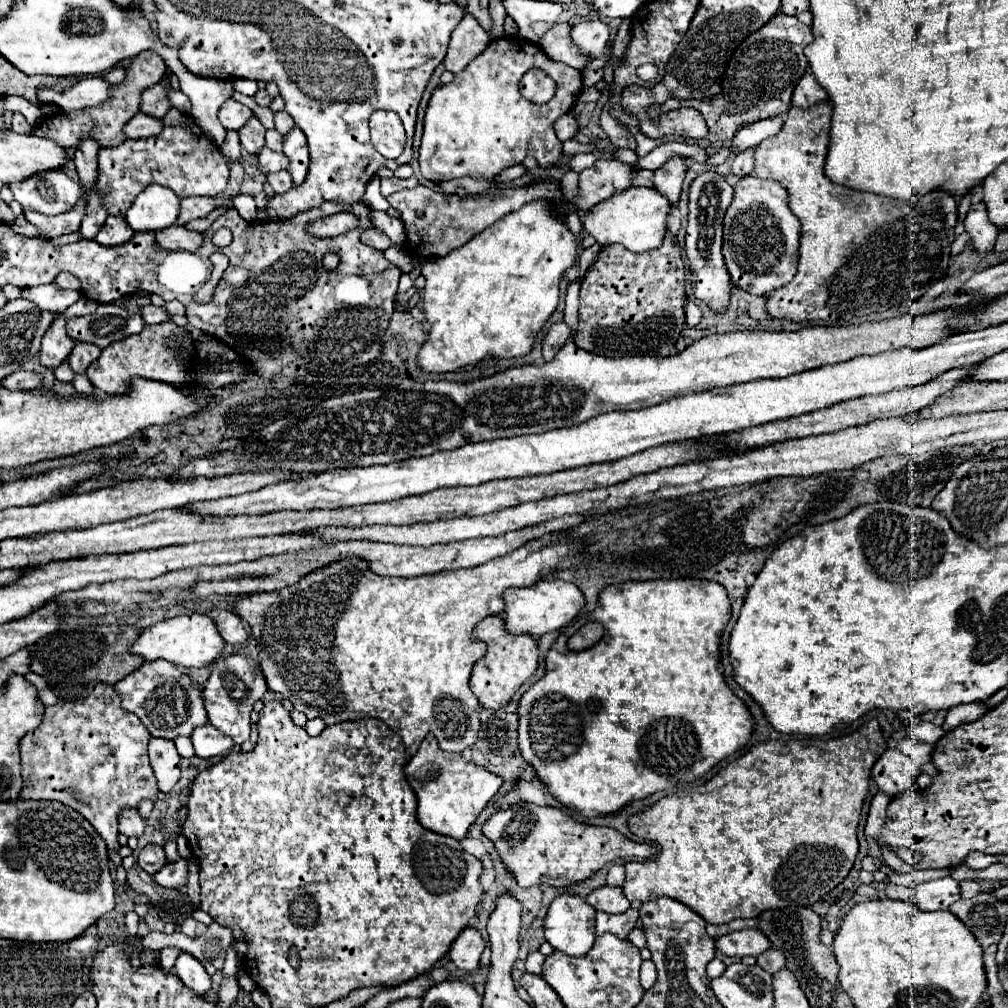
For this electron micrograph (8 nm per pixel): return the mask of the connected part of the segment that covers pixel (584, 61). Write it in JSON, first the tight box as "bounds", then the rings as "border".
{"bounds":[540,24,592,72],"border":[[[556,24],[546,32],[546,36],[540,40],[540,46],[548,54],[550,60],[558,60],[568,64],[570,68],[578,68],[580,72],[588,66],[592,56],[584,54],[576,42],[572,40],[572,26],[570,24]]]}

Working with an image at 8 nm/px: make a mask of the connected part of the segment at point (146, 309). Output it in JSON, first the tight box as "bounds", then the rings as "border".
{"bounds":[140,304,168,324],"border":[[[152,304],[142,306],[142,308],[140,308],[140,316],[142,316],[142,320],[144,320],[146,324],[160,324],[162,320],[168,320],[166,310],[160,308],[160,306],[152,306]]]}

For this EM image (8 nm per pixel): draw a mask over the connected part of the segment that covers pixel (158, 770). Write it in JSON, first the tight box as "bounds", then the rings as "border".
{"bounds":[148,738,180,794],"border":[[[150,738],[148,740],[148,758],[158,780],[158,788],[168,794],[180,778],[180,756],[172,740]]]}

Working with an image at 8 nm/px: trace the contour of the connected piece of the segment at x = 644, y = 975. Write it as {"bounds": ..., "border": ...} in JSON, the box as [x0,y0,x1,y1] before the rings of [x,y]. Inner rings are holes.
{"bounds":[640,960,656,990],"border":[[[644,960],[642,962],[642,968],[640,968],[640,984],[644,990],[652,988],[656,982],[656,968],[654,968],[654,962],[652,960]]]}

